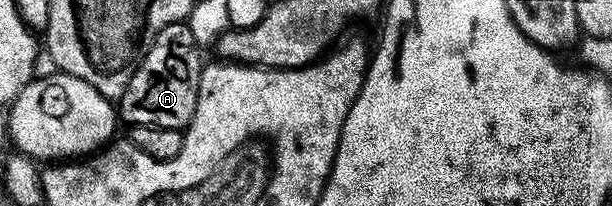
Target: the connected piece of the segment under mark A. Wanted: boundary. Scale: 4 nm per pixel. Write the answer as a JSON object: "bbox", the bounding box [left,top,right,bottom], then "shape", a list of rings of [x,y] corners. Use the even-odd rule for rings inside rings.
{"bbox":[117,22,205,129],"shape":[[[186,22],[165,26],[165,30],[161,30],[161,34],[157,34],[153,46],[145,54],[145,58],[140,62],[139,69],[133,74],[129,86],[117,101],[117,112],[122,123],[124,120],[127,126],[144,124],[158,128],[186,129],[195,113],[199,97],[199,79],[205,63],[205,57],[199,52],[202,52],[201,45],[197,42],[197,38],[193,38],[193,30],[189,30]]]}

